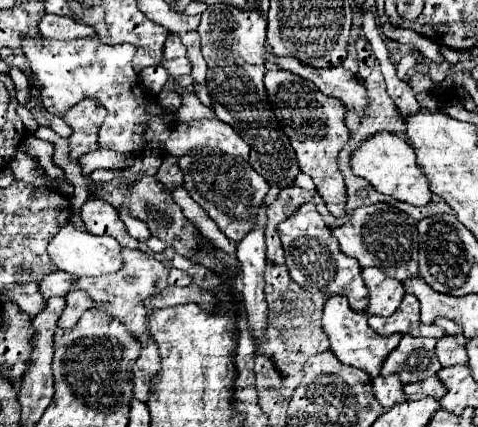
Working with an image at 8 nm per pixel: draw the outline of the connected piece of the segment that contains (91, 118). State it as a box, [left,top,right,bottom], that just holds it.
[64,99,106,163]

